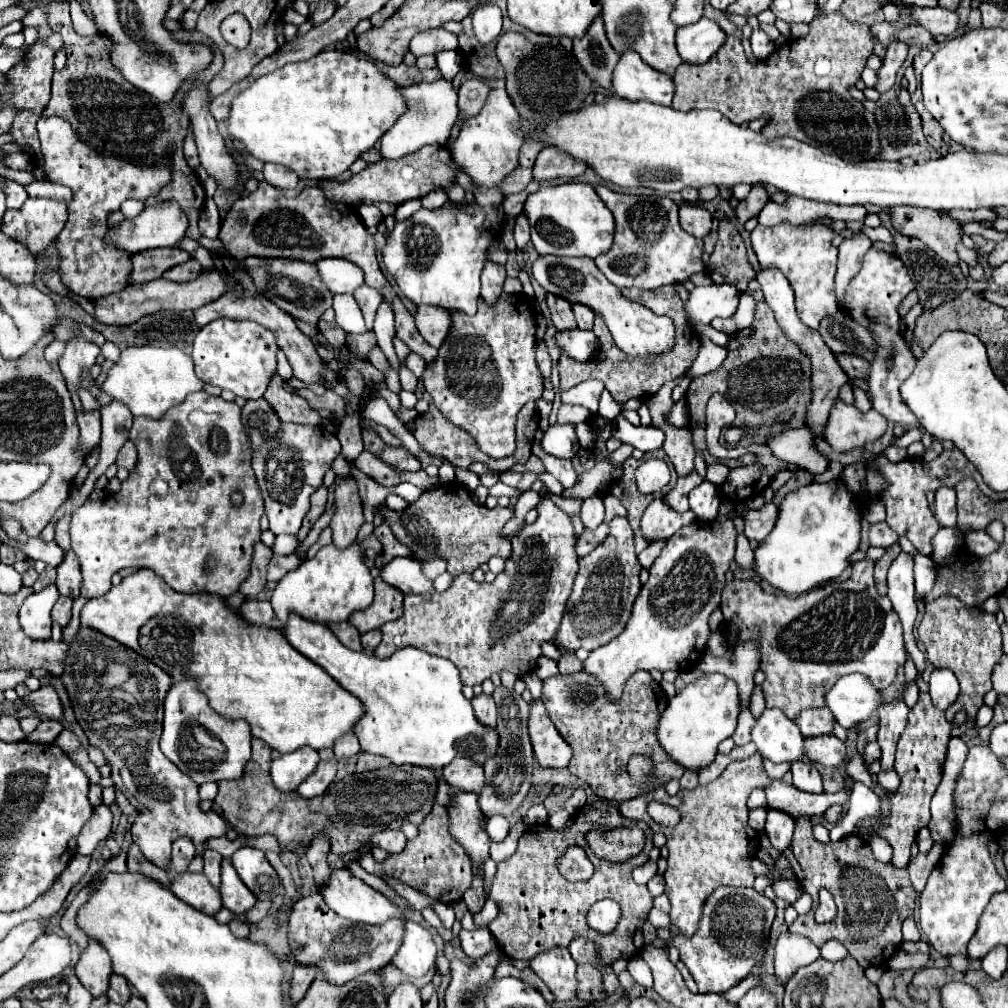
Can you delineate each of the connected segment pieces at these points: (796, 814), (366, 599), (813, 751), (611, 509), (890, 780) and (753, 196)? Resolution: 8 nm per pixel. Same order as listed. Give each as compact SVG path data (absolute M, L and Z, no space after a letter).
M772 779L772 783L766 789L766 797L768 797L768 805L770 809L776 811L784 811L788 813L792 819L800 819L800 817L818 817L822 815L830 805L839 804L843 807L848 806L851 790L844 787L834 795L812 795L812 793L802 793L796 791L796 787L786 785L784 781Z
M352 543L352 547L346 547L344 551L336 551L336 547L328 545L322 547L316 553L316 557L304 559L296 571L284 575L278 581L270 603L282 627L286 627L290 613L296 613L308 621L328 625L328 623L342 623L354 611L362 611L372 603L372 597L374 587L370 569L362 561L360 545Z
M820 735L804 739L806 757L824 767L840 767L846 763L846 747L834 735Z
M606 495L604 497L604 505L606 505L606 517L604 517L604 523L610 523L614 517L626 517L626 509L624 505L620 503L620 499L612 497L612 495Z
M884 769L884 771L878 773L878 783L880 783L886 791L892 793L892 791L900 785L900 779L898 779L898 775L896 775L894 769Z
M754 185L752 191L748 193L746 199L742 199L736 207L736 217L738 217L738 223L744 225L750 217L756 217L762 207L770 201L770 195L766 193L766 189L762 185Z

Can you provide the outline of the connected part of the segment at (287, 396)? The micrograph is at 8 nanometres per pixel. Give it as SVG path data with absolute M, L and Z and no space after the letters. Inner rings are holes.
M274 377L272 385L264 393L264 399L272 405L280 421L292 421L292 423L304 423L304 425L322 423L322 417L312 407L308 407L306 399L288 391L280 377Z

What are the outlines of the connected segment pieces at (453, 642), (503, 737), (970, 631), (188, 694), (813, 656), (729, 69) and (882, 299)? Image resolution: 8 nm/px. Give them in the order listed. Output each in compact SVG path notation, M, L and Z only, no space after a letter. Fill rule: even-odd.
M548 495L542 497L536 509L536 523L526 525L512 539L512 553L510 559L506 559L506 569L496 575L494 583L476 583L472 575L464 573L456 577L452 585L442 593L404 595L404 615L396 621L382 625L384 637L382 643L374 649L374 655L378 659L386 659L402 647L416 647L430 655L450 659L458 667L462 683L470 687L490 679L492 673L510 671L516 677L522 677L534 671L536 659L542 655L542 643L556 643L556 633L564 615L564 607L572 593L574 577L578 573L578 555L574 549L576 537L568 515L560 511Z
M502 685L494 689L492 697L496 701L498 715L500 715L500 723L496 727L498 729L498 751L492 759L488 759L488 763L484 763L486 781L484 781L484 789L478 795L478 805L486 813L486 817L492 817L492 815L510 817L520 807L520 803L524 801L524 797L530 793L530 787L532 787L534 751L532 751L530 737L528 737L528 711L530 709L518 693Z
M940 597L934 603L926 603L924 617L918 623L918 637L926 647L926 657L934 667L950 669L960 681L958 699L946 709L946 719L952 723L958 711L966 711L968 719L962 727L952 727L952 737L960 737L974 727L976 713L984 703L984 695L992 689L992 667L1002 655L1002 635L994 613L978 613L966 607L956 597Z
M194 679L176 681L172 685L172 689L168 691L166 701L164 701L164 731L162 731L162 739L160 739L160 749L194 783L202 785L208 781L222 781L222 779L230 781L230 779L244 777L246 763L250 761L250 741L252 741L250 727L242 721L220 719L216 715L216 711L212 711L208 707L208 699L204 699L204 693L196 687Z
M872 559L856 561L852 577L848 581L832 581L798 597L788 597L782 593L764 593L754 579L732 579L726 583L720 605L726 621L724 637L728 645L742 645L746 641L754 641L760 645L760 669L766 675L760 689L764 693L766 707L780 707L790 719L794 719L794 715L798 715L804 707L824 707L824 693L832 689L842 675L868 675L870 683L874 683L876 689L886 689L894 681L898 669L906 661L902 625L898 619L892 619L896 613L892 609L890 599L876 593L872 569Z
M838 11L826 17L816 17L810 23L810 33L806 37L786 41L768 59L758 61L756 65L748 63L742 43L730 35L724 47L712 55L706 63L692 65L683 62L678 66L674 75L676 95L672 107L680 111L718 109L736 125L748 123L754 117L760 117L764 113L772 113L772 123L762 131L762 135L768 139L776 139L776 135L782 135L782 137L792 137L816 145L824 153L840 155L842 159L852 159L852 161L876 159L880 153L880 141L878 141L878 127L874 115L868 113L862 107L862 103L856 101L848 91L848 87L860 79L860 71L866 67L866 59L872 53L872 47L874 41L870 37L868 25L852 23L844 19Z
M870 247L870 251L864 255L864 263L860 273L852 279L846 291L844 299L844 309L850 313L852 319L862 323L872 331L876 337L876 357L870 365L870 375L868 375L868 389L872 393L872 405L874 409L884 415L892 423L900 423L906 427L916 427L916 417L910 413L908 405L904 405L898 387L904 383L904 379L912 373L916 365L916 357L904 347L904 341L900 339L900 315L898 315L898 305L900 301L914 289L908 271L904 263L890 253L878 251Z

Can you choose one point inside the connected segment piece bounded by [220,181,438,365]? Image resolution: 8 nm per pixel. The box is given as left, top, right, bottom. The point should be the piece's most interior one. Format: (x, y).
(266, 224)

